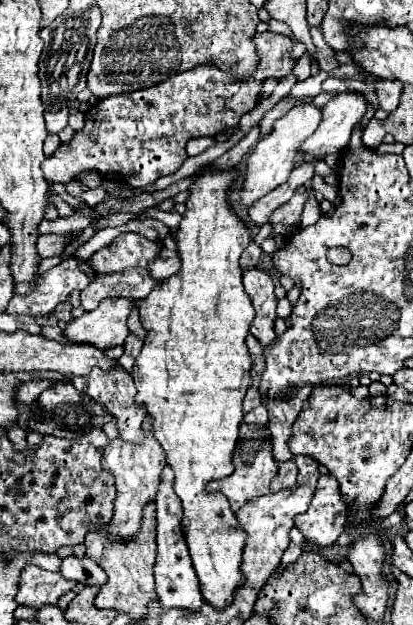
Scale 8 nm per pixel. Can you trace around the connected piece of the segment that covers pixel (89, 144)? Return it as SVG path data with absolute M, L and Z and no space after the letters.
M265 31L265 33L257 33L253 37L253 43L257 47L259 63L257 63L253 75L249 75L249 77L235 79L229 71L221 71L219 67L213 67L213 63L207 63L207 65L197 65L189 71L181 71L181 73L173 75L173 79L167 79L163 83L139 89L135 93L113 95L113 97L107 97L107 99L95 103L85 113L85 127L81 131L77 131L69 143L61 143L61 147L53 153L53 157L43 161L45 179L49 183L69 183L75 175L79 175L83 171L97 171L107 181L127 183L131 187L145 189L145 187L153 185L159 177L175 173L187 159L185 145L189 139L205 137L205 135L215 137L217 133L221 133L229 127L237 127L239 119L257 105L259 95L261 95L261 83L267 77L285 77L291 73L291 69L295 65L295 61L291 59L293 43L285 35Z

